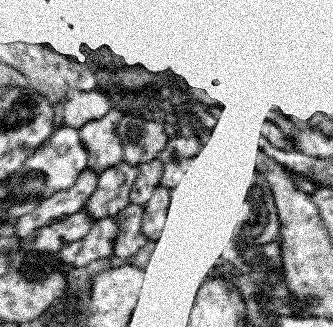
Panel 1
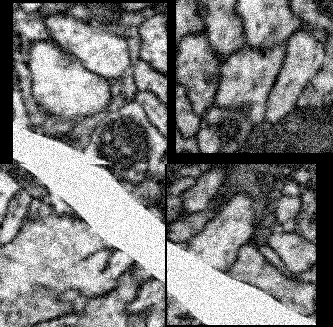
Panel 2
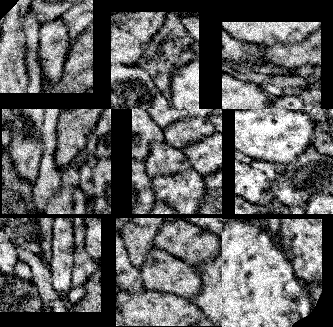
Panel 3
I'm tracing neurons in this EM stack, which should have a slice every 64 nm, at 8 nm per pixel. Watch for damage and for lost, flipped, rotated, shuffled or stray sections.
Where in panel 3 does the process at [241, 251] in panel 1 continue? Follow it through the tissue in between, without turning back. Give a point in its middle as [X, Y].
[123, 101]

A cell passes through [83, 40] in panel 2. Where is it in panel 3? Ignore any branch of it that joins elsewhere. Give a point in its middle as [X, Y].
[273, 132]

